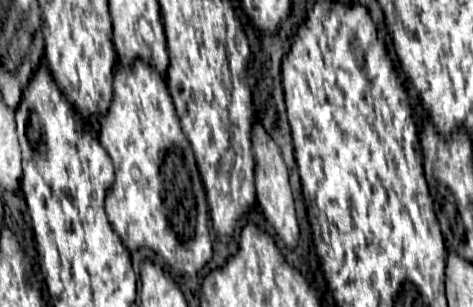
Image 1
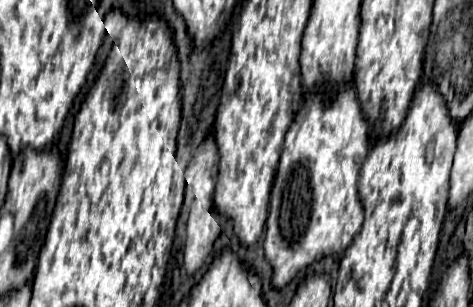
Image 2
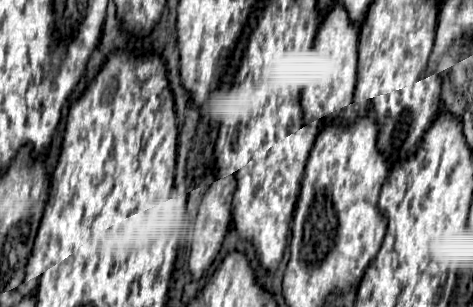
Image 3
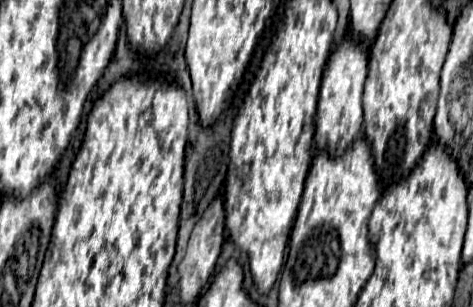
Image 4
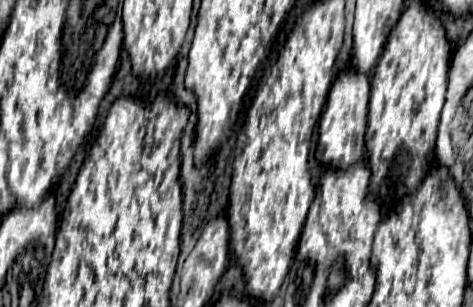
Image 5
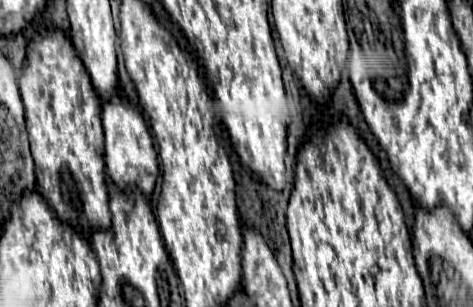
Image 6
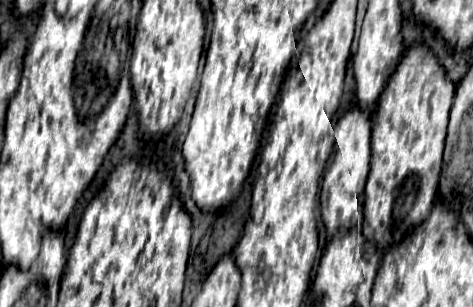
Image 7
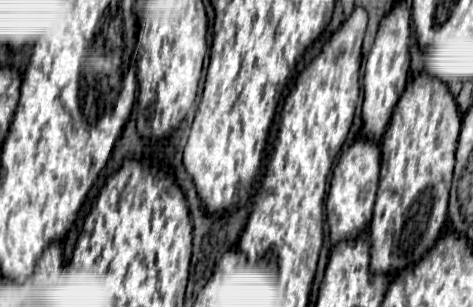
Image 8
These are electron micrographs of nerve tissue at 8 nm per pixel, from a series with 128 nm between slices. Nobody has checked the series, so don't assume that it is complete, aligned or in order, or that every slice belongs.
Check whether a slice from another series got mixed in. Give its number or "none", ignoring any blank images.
none

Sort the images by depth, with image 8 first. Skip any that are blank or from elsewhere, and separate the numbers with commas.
8, 7, 6, 5, 4, 3, 2, 1

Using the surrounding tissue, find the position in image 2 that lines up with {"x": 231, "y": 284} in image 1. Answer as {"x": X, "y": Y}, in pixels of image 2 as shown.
{"x": 247, "y": 294}

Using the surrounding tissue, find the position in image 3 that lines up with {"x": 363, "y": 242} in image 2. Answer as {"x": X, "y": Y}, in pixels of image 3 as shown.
{"x": 378, "y": 248}

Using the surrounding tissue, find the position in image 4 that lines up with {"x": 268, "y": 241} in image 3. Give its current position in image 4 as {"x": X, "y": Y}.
{"x": 259, "y": 245}

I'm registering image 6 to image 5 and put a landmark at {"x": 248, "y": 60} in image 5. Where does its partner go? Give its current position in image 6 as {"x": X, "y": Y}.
{"x": 224, "y": 60}

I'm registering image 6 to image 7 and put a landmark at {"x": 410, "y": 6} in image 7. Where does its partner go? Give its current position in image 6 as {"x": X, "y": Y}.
{"x": 60, "y": 17}

